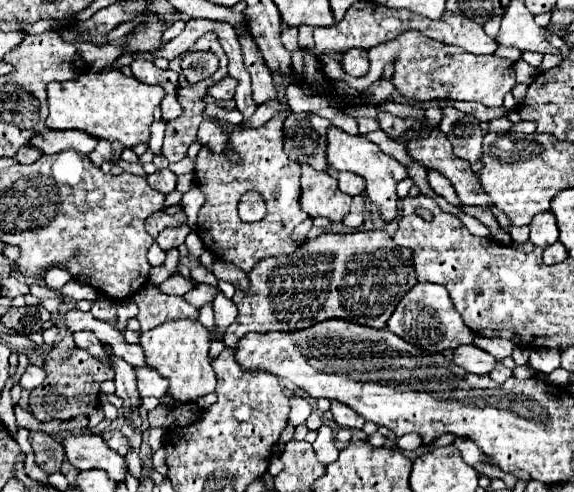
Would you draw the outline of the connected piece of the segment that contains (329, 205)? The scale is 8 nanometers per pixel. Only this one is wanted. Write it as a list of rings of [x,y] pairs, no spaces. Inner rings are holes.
[[[301,166],[301,196],[299,206],[311,218],[325,216],[331,222],[341,222],[349,214],[351,196],[337,188],[337,182],[327,172],[317,172],[309,166]]]

